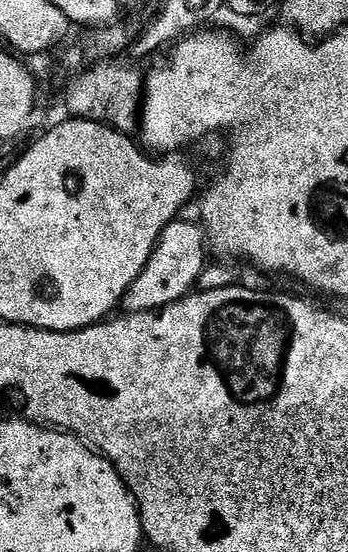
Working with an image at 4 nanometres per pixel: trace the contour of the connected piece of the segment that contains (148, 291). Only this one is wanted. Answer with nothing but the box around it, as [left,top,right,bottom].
[123,219,207,314]

